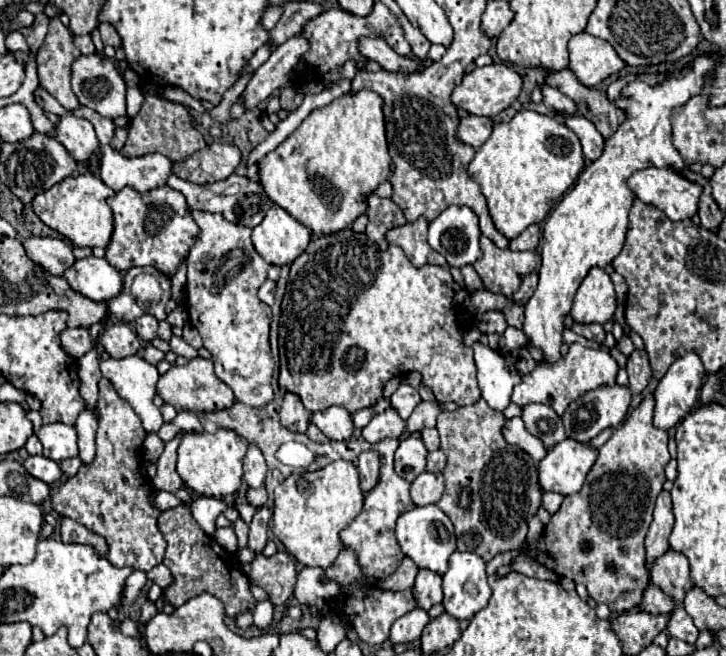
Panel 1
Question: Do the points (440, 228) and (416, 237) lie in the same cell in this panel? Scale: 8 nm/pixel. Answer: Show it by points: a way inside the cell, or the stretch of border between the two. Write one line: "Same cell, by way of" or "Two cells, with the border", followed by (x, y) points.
Two cells, with the border (429, 221), (429, 230), (427, 233), (428, 244), (430, 244), (430, 246), (438, 254), (441, 254), (446, 259), (447, 266)

